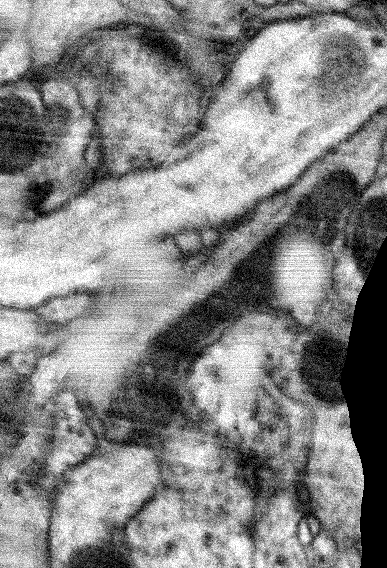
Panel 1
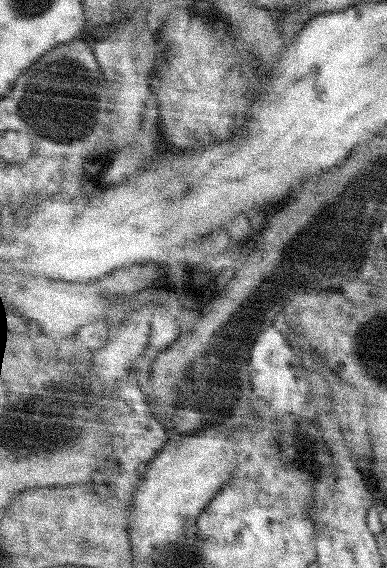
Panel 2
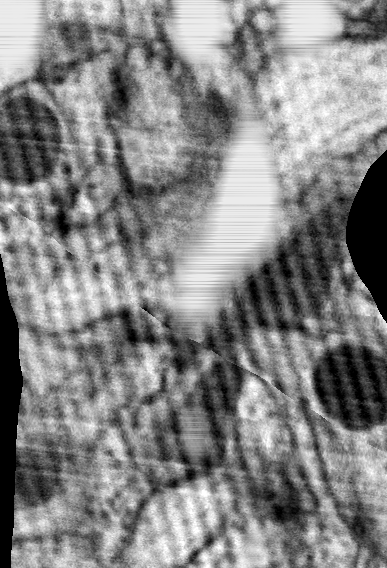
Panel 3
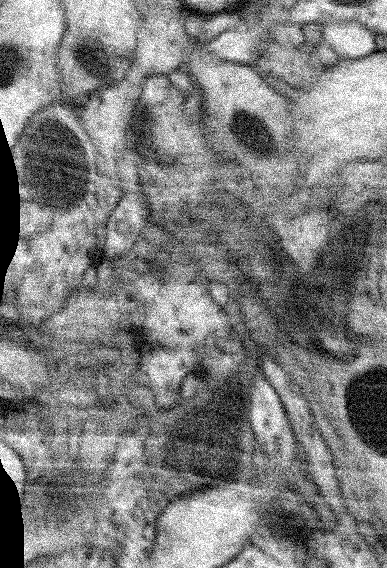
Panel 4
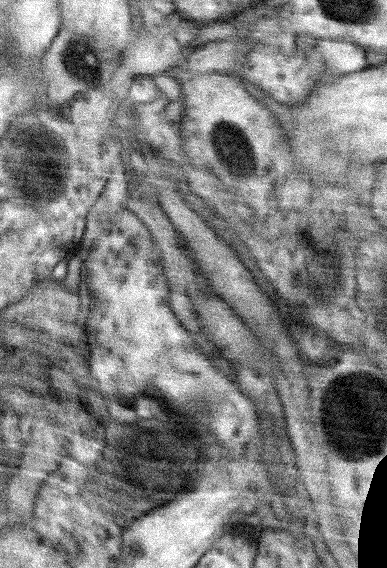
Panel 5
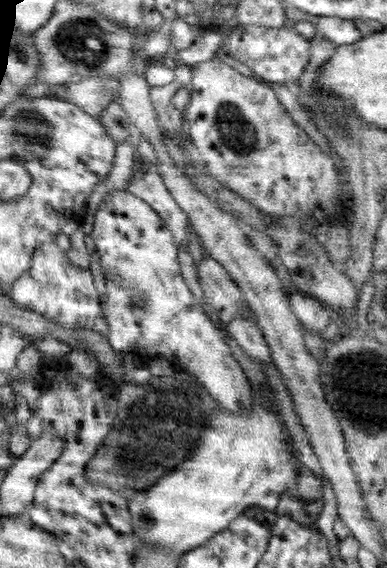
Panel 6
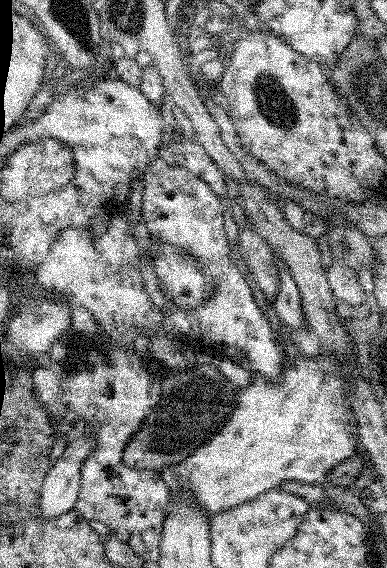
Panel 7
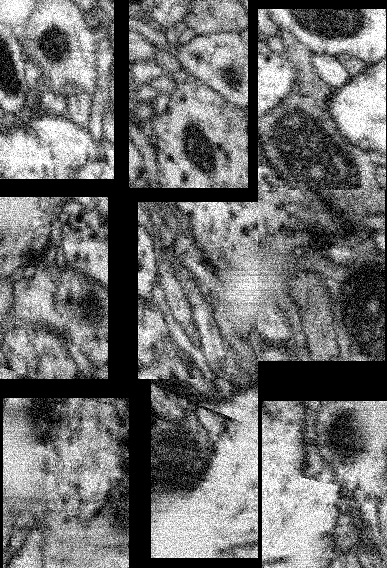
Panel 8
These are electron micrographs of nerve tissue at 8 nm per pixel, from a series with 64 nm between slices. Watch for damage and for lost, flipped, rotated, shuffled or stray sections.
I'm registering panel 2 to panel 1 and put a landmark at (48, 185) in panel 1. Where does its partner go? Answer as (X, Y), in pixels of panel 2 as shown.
(106, 156)

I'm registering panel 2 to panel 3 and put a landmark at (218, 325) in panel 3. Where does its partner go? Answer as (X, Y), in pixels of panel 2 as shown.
(257, 287)

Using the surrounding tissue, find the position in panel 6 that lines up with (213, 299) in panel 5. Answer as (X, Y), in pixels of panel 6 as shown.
(214, 266)

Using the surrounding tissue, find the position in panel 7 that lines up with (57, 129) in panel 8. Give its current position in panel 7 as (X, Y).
(130, 98)

